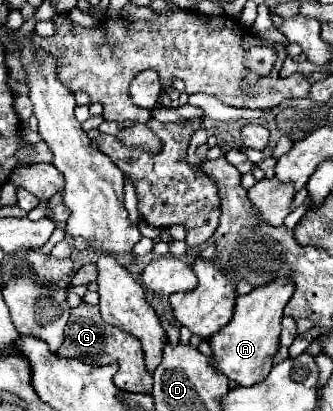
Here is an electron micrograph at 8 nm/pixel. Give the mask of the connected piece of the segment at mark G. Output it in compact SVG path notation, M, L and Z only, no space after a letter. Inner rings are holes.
M80 302L80 306L70 308L70 320L66 324L66 340L58 350L58 356L62 358L82 358L90 360L90 364L104 366L104 364L118 364L118 374L116 374L116 386L126 392L144 392L152 394L152 376L146 372L144 366L144 352L140 342L122 332L116 326L110 326L102 322L100 312L96 306L90 306L86 302Z

